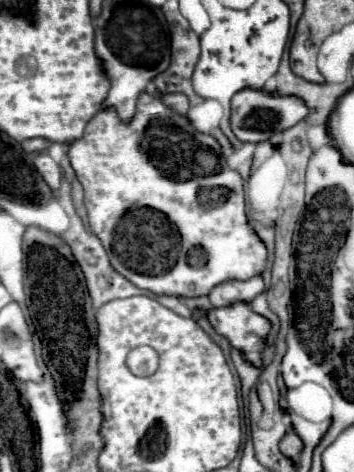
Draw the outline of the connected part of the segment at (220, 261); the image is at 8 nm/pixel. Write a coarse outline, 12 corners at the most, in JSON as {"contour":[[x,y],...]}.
{"contour":[[150,94],[70,144],[116,272],[204,296],[264,270],[220,144]]}

